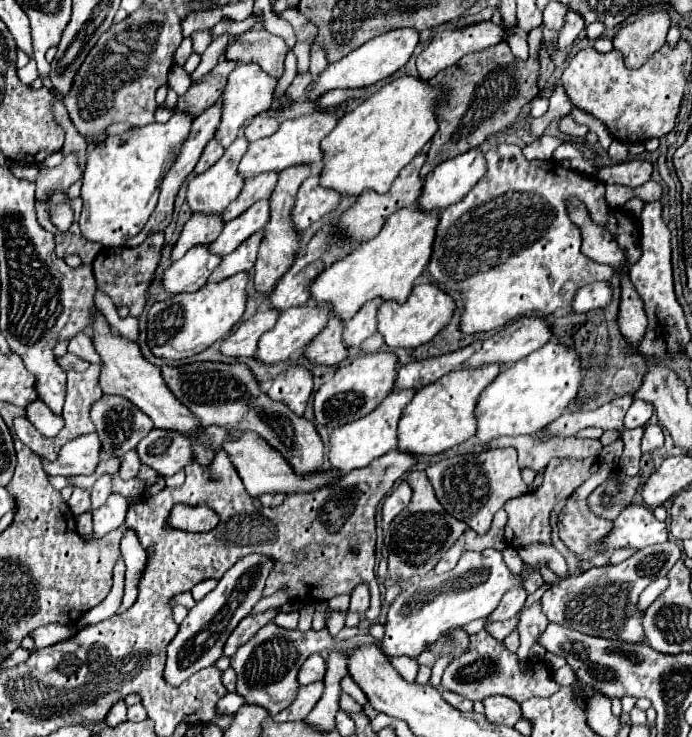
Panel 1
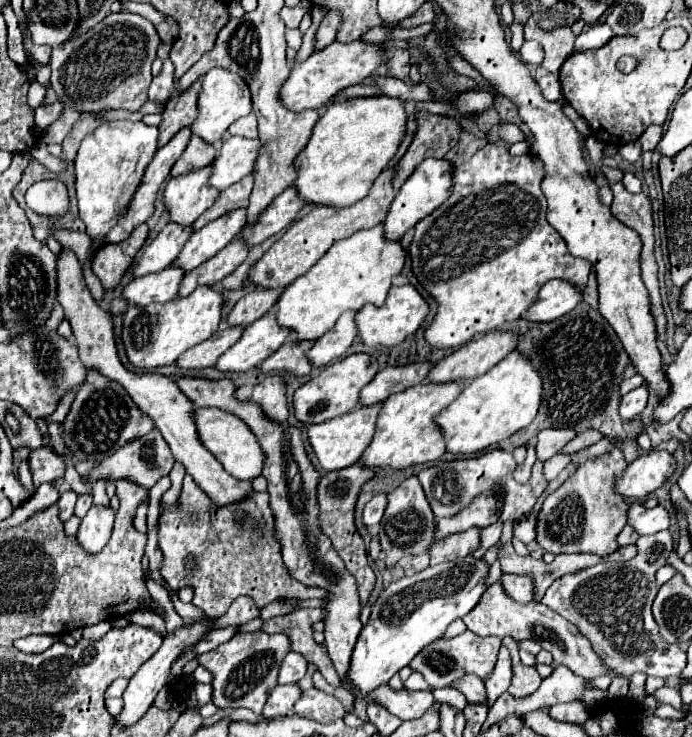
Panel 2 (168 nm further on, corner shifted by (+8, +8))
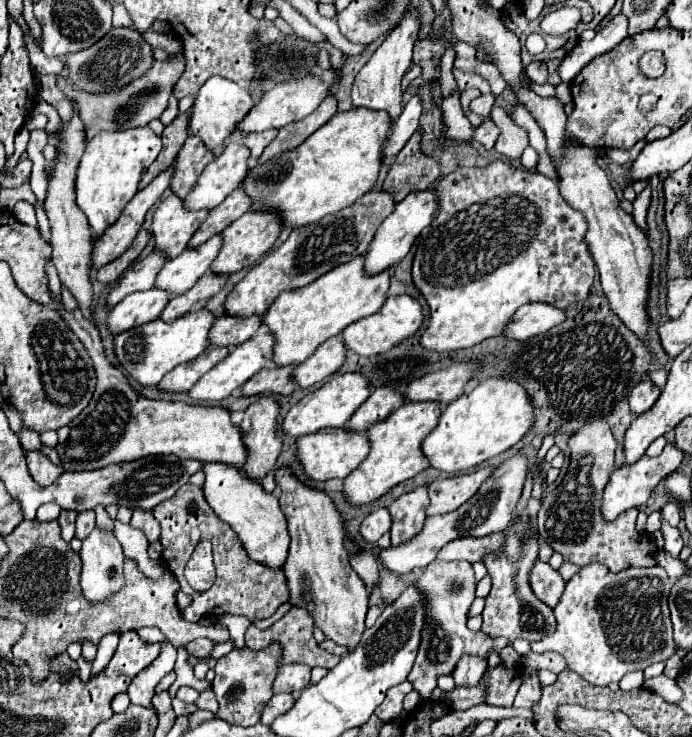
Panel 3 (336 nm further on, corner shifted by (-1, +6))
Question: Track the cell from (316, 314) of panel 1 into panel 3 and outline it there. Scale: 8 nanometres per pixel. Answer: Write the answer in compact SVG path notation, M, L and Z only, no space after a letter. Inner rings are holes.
M260 327L252 339L234 347L232 353L228 353L214 369L210 369L206 375L202 375L198 379L198 383L188 391L188 395L194 401L220 401L220 399L226 399L228 395L232 395L234 391L238 391L260 369L272 367L270 355L272 355L272 347L274 347L274 337L270 337L270 333L266 333L266 331L268 331L266 327Z

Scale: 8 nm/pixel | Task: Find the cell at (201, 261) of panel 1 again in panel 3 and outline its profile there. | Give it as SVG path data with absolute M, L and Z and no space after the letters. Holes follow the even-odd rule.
M160 289L138 291L126 299L122 299L106 319L106 325L112 335L124 333L126 329L138 327L146 321L154 321L160 317L162 309L168 303L168 293Z

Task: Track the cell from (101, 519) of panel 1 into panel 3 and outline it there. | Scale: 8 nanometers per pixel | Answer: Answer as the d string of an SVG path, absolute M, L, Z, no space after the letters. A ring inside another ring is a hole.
M94 529L80 551L82 593L90 603L106 601L124 585L124 553L112 531Z

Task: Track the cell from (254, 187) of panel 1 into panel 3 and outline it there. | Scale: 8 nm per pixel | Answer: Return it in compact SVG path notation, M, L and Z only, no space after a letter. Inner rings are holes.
M242 189L232 191L222 201L222 205L214 207L208 213L208 217L202 221L202 225L198 227L198 231L188 241L188 247L186 249L196 249L202 243L206 243L212 235L222 233L230 223L234 223L238 217L242 217L242 213L246 213L250 209L250 205L252 205L252 201L250 201L250 197Z

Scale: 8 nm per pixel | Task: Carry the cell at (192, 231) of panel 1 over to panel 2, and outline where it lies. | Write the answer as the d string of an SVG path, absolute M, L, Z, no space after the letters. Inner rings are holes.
M169 223L145 249L143 257L135 267L135 277L143 277L147 273L161 271L173 263L173 259L181 253L187 239L193 235L193 227L177 227L177 223Z

